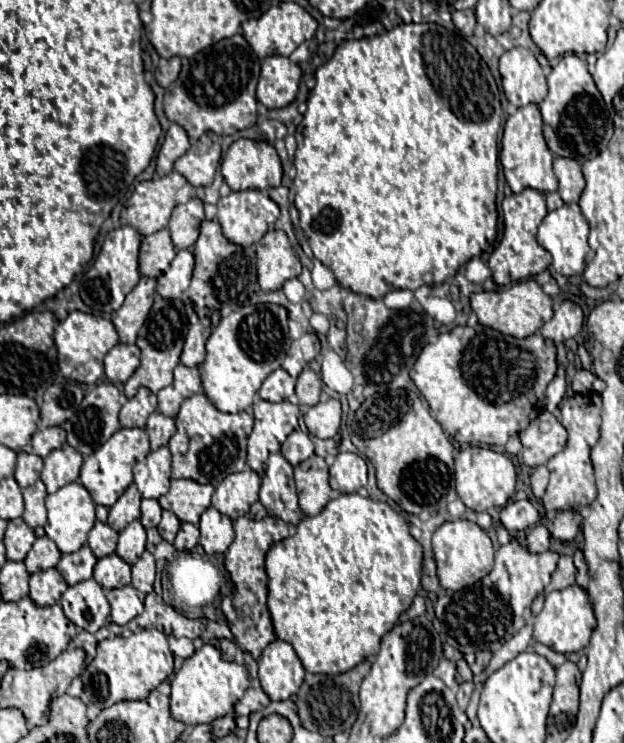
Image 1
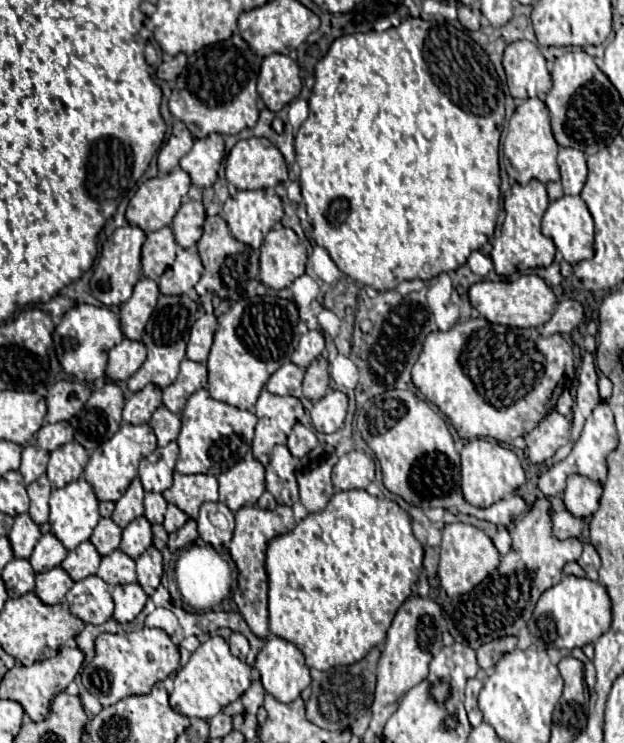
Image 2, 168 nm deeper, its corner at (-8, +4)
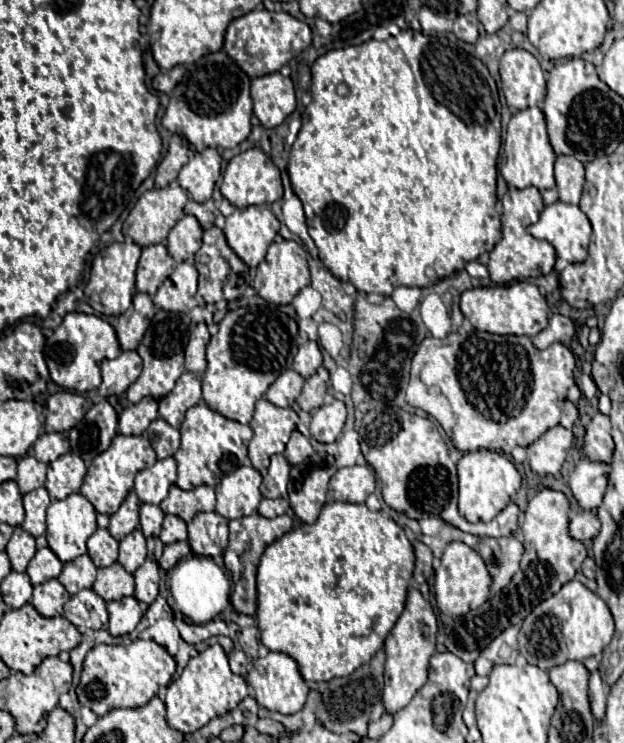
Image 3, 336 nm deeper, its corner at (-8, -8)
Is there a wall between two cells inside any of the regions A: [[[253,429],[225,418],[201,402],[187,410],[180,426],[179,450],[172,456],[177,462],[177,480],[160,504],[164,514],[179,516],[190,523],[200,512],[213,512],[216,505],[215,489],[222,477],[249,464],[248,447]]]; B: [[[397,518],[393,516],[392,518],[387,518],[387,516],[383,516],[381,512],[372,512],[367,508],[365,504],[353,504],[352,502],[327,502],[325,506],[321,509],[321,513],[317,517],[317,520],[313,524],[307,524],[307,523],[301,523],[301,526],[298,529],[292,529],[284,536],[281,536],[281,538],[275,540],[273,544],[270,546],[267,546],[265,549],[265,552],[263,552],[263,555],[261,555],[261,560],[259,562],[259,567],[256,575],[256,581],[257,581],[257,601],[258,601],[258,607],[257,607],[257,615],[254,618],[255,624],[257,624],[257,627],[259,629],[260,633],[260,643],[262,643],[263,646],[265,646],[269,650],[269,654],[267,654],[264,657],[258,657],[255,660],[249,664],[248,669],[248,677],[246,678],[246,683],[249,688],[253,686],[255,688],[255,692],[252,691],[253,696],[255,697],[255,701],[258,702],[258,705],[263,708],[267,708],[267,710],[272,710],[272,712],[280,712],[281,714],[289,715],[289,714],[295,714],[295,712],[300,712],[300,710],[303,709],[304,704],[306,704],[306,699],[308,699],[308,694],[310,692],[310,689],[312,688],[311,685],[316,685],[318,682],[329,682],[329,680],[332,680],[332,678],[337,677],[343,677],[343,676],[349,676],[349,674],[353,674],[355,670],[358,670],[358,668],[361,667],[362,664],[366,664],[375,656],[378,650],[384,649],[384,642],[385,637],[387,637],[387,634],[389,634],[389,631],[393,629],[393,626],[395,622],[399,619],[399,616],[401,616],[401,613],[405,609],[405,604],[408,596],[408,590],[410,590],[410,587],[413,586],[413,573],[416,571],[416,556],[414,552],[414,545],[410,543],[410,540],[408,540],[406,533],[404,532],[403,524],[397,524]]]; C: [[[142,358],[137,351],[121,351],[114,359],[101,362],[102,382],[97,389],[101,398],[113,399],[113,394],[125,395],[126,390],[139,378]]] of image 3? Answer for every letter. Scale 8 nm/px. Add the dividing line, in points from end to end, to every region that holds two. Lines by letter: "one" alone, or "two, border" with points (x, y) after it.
A: two, border (175, 485), (187, 490), (201, 484), (206, 484), (213, 488)
B: two, border (269, 651), (286, 653), (296, 663), (300, 675), (311, 684)
C: one

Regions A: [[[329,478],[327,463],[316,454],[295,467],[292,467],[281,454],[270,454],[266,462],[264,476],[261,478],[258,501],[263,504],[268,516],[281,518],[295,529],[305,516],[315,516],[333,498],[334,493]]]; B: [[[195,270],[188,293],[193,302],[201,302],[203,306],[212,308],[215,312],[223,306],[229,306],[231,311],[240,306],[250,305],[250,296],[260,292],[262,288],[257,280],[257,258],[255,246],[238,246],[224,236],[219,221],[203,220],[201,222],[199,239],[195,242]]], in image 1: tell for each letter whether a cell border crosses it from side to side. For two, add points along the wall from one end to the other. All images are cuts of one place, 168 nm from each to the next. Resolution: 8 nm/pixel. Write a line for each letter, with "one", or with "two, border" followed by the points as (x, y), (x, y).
A: two, border (294, 467), (293, 478), (297, 503), (305, 515)
B: one

